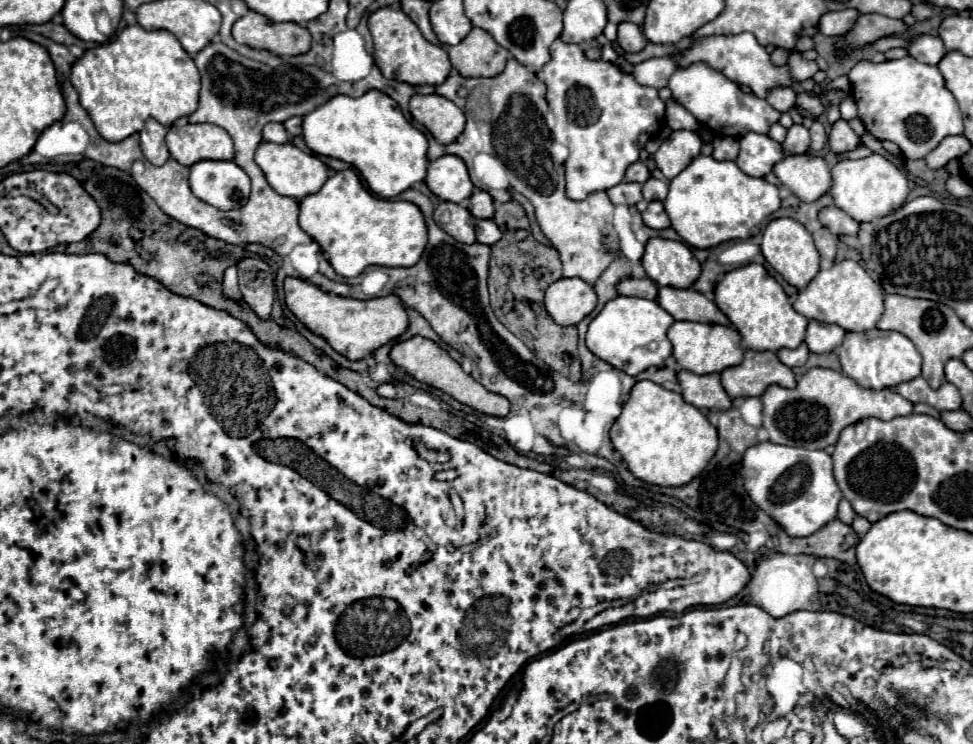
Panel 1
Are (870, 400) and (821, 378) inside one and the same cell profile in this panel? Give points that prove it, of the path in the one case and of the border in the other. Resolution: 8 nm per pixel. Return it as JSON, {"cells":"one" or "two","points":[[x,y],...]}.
{"cells":"one","points":[[837,401]]}

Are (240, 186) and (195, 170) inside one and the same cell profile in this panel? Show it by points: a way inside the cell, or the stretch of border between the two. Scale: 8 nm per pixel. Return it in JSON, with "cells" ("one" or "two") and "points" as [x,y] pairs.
{"cells":"one","points":[[241,184],[228,170]]}

